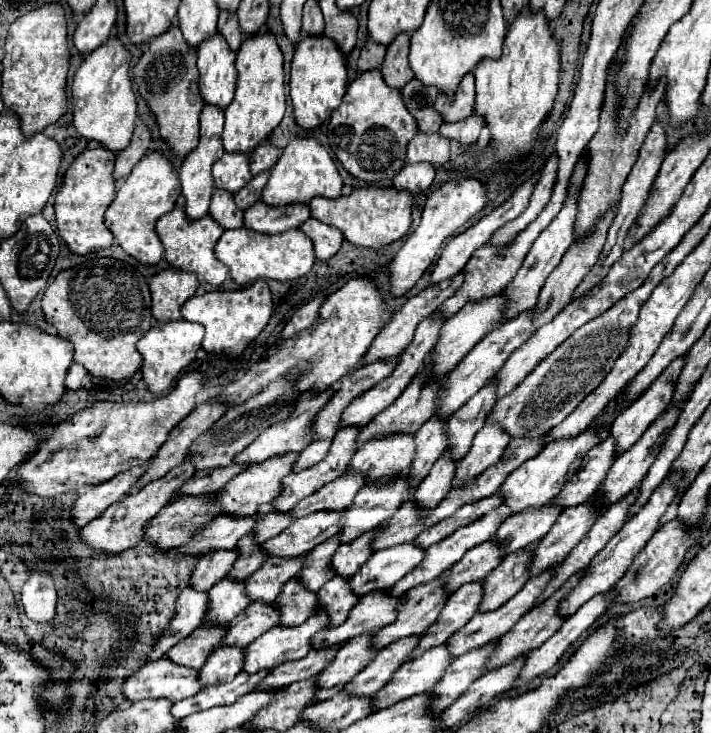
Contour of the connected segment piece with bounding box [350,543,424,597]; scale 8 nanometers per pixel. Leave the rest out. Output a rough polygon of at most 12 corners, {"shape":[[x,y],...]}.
{"shape":[[414,543],[376,551],[350,579],[358,597],[390,589],[422,561]]}

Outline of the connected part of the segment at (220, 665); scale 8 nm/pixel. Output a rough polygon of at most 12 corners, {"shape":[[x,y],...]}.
{"shape":[[238,647],[214,649],[198,671],[204,687],[232,681],[242,669]]}

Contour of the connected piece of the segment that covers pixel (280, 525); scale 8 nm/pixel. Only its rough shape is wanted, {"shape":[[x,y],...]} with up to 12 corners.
{"shape":[[268,511],[252,529],[254,541],[282,533],[294,523],[292,513]]}

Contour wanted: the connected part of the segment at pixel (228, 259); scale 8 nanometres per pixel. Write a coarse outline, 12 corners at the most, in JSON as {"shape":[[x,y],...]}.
{"shape":[[224,231],[216,257],[236,285],[294,281],[316,257],[302,231]]}

